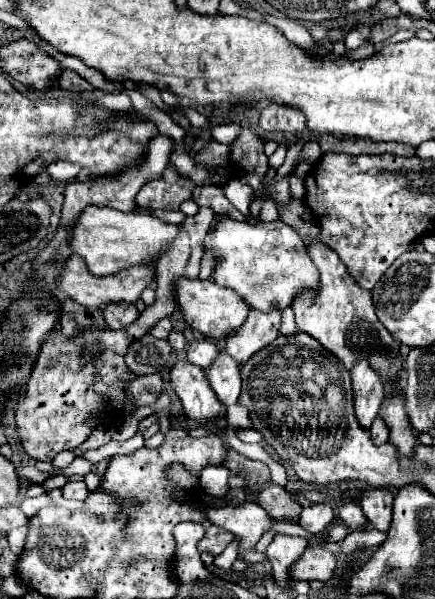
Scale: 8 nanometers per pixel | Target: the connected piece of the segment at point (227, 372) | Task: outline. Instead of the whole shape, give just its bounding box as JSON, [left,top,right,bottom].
[206,351,240,405]

